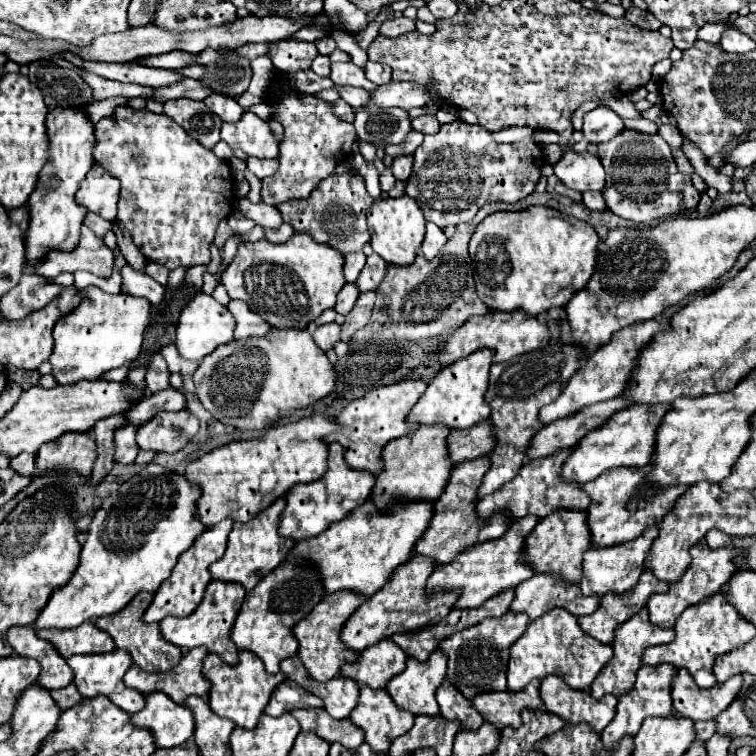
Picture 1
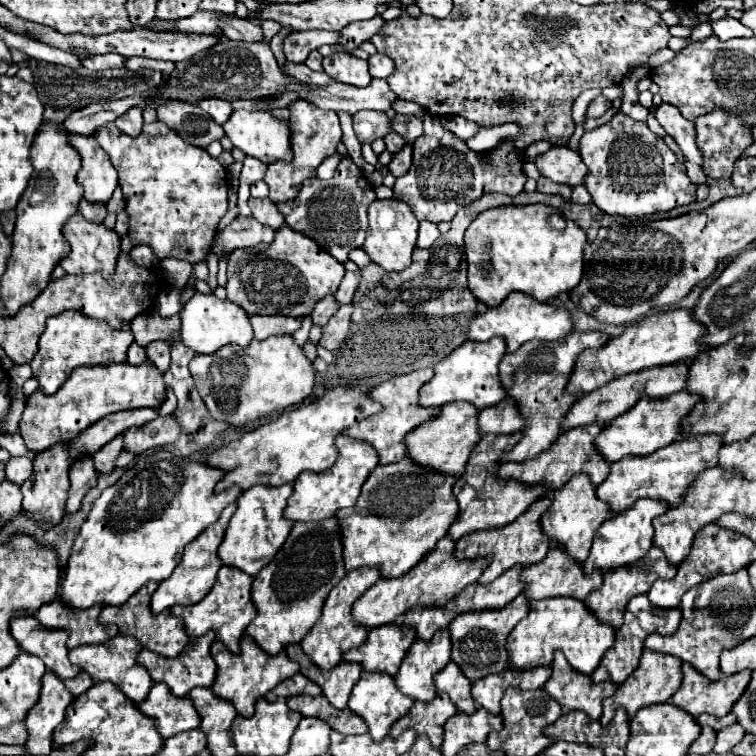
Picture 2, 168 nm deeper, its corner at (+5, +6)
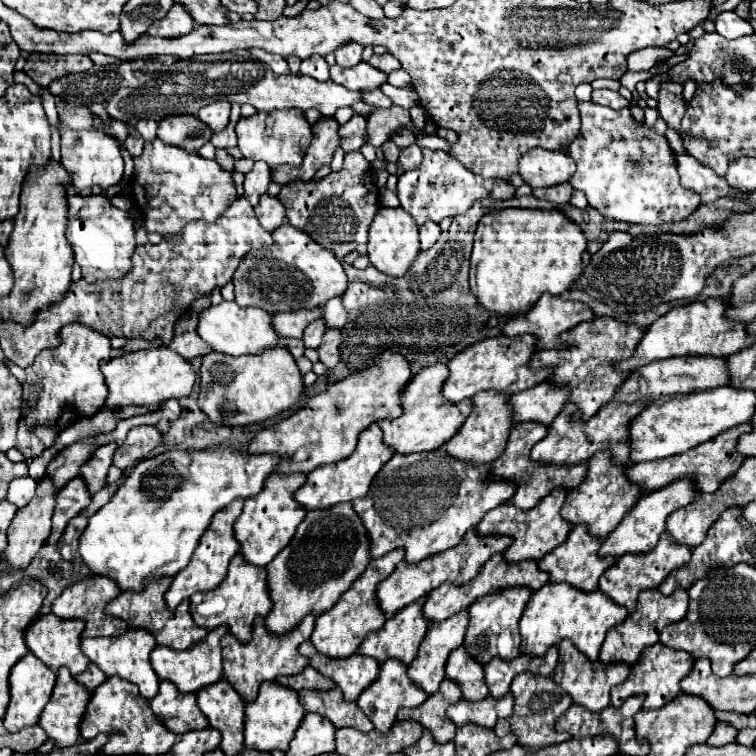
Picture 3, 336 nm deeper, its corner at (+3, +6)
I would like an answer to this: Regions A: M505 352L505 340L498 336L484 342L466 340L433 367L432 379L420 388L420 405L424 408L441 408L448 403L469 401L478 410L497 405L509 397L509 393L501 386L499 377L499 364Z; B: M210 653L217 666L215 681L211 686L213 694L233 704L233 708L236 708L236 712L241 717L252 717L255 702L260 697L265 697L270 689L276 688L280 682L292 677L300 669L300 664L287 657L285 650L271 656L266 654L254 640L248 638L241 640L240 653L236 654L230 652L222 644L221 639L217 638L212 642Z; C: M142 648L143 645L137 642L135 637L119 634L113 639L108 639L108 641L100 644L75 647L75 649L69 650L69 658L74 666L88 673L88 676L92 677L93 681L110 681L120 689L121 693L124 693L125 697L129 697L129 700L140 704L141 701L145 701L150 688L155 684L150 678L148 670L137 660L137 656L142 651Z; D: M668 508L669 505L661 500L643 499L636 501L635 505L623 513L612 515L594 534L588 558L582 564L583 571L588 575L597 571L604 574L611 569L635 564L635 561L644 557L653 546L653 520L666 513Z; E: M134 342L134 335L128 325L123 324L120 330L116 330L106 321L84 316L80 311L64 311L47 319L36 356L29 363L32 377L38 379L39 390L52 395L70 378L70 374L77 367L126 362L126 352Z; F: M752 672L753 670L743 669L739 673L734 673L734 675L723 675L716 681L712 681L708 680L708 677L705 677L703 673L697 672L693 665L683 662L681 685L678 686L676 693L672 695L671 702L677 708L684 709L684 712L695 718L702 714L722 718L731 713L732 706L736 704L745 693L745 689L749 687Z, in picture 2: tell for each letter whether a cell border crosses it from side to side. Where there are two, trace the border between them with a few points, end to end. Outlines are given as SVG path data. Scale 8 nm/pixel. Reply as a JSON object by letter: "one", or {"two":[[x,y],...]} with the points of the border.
{"A":"one","B":"one","C":"one","D":"one","E":"one","F":"one"}

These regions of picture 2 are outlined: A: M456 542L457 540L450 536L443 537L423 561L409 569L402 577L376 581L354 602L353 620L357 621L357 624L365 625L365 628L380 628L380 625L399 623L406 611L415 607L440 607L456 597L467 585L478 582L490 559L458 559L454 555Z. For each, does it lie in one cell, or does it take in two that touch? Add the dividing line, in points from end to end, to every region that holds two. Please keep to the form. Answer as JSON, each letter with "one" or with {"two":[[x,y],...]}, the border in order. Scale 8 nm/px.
{"A":"one"}

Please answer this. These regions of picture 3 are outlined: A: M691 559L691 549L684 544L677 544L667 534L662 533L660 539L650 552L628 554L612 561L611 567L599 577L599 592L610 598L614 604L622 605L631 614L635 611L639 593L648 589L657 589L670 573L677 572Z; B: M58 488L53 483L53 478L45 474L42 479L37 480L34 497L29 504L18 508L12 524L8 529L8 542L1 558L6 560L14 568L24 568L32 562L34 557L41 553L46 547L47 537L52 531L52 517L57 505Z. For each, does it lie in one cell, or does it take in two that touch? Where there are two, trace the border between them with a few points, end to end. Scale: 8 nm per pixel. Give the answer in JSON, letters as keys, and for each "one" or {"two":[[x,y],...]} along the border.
{"A":"one","B":"one"}

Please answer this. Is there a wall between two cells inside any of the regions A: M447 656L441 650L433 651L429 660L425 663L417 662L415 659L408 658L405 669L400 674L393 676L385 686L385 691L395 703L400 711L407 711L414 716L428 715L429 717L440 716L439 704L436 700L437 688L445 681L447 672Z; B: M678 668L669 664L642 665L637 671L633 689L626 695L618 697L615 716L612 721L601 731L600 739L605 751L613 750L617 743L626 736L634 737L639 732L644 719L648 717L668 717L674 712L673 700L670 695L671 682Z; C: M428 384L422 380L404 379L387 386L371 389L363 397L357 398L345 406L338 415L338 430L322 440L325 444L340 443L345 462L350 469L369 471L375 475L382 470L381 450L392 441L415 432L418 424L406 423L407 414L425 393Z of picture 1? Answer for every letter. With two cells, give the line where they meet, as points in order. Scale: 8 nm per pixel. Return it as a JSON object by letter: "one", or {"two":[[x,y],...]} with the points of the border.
{"A":"one","B":"one","C":"one"}

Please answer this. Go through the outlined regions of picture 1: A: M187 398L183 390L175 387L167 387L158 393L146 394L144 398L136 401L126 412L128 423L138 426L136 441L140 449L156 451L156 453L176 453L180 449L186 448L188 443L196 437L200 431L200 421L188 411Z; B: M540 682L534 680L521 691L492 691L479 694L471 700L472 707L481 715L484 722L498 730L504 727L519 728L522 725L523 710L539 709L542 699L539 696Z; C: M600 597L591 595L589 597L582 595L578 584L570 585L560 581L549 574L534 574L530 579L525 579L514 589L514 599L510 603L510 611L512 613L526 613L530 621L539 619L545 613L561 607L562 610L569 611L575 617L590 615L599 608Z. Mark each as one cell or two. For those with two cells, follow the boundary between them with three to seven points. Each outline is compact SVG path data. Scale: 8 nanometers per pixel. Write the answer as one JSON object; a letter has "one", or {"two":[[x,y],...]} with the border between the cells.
{"A":{"two":[[186,408],[176,411],[161,411],[138,426]]},"B":"one","C":"one"}

